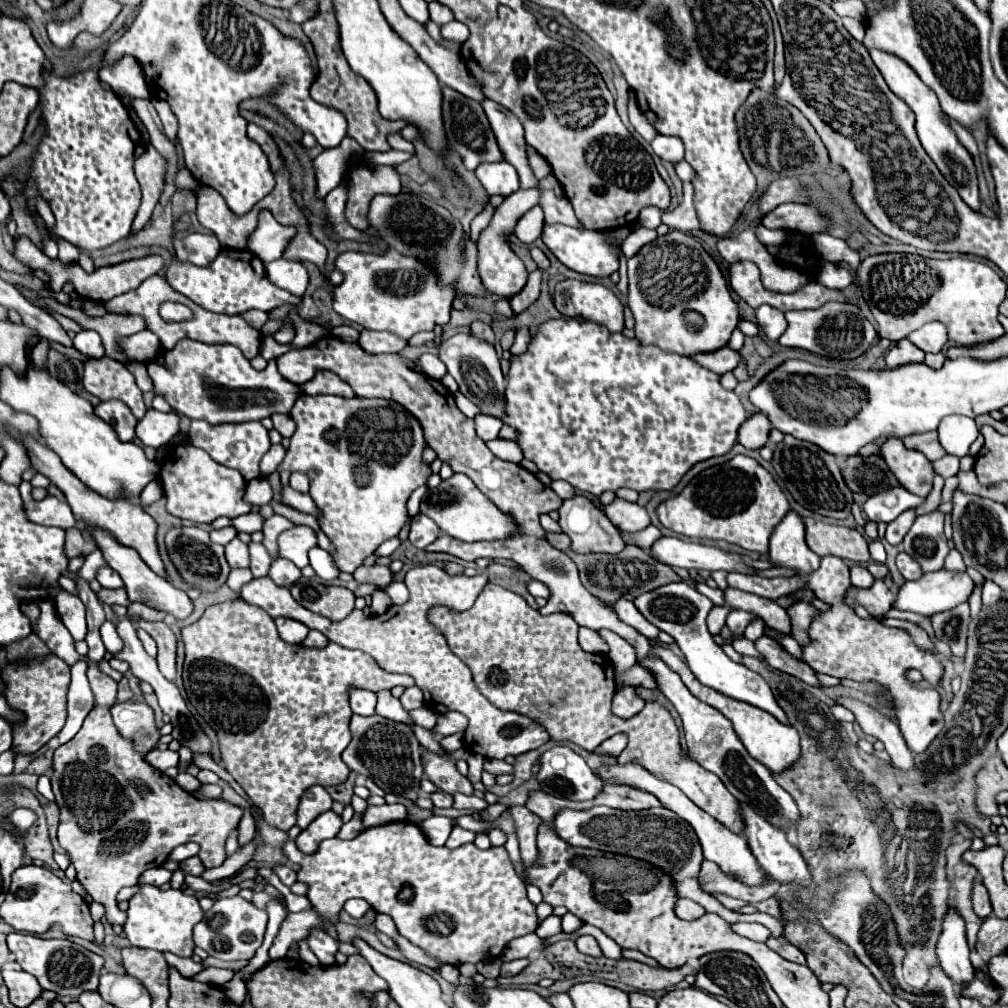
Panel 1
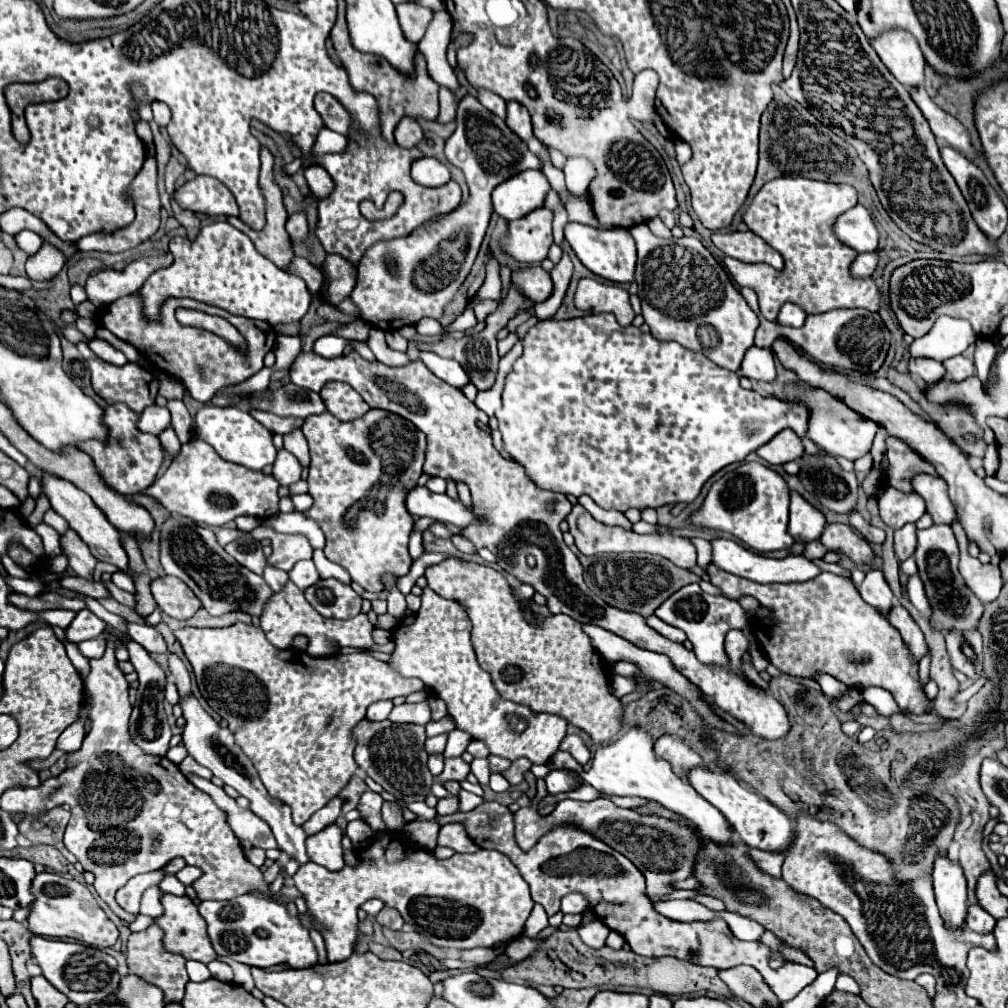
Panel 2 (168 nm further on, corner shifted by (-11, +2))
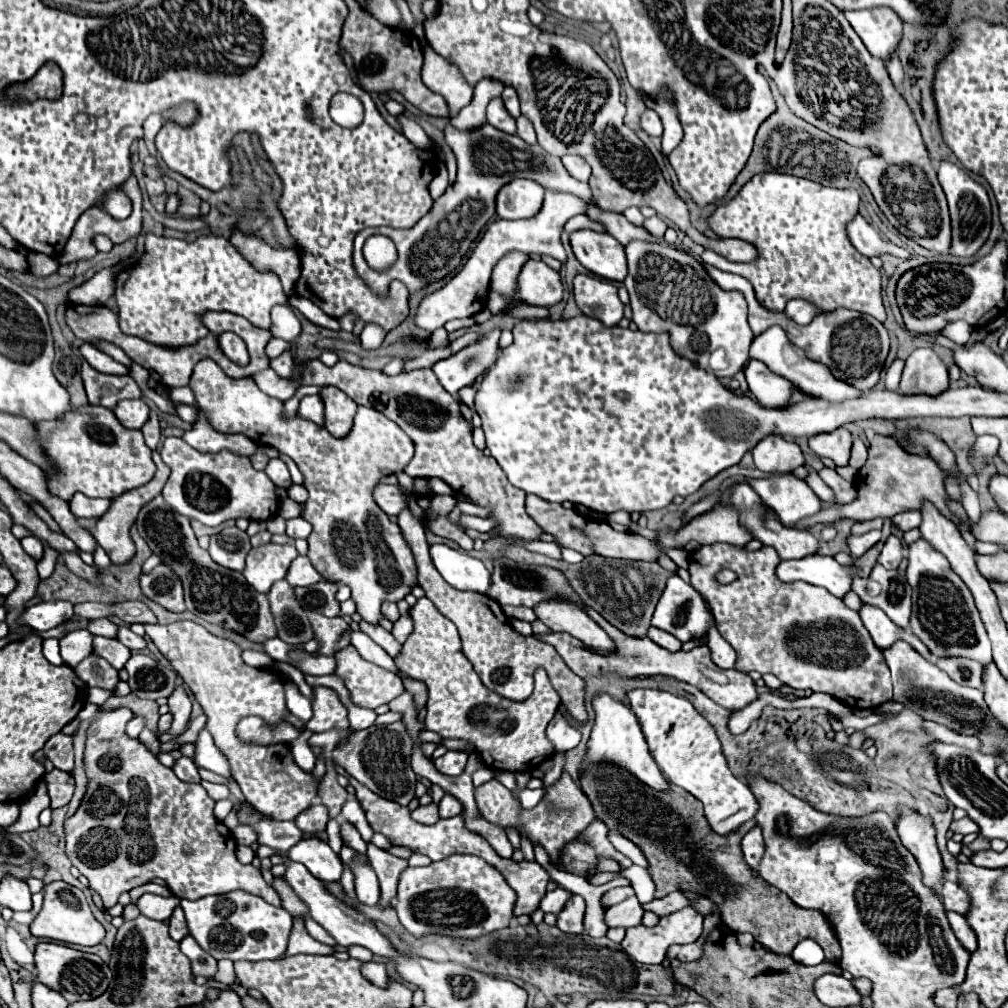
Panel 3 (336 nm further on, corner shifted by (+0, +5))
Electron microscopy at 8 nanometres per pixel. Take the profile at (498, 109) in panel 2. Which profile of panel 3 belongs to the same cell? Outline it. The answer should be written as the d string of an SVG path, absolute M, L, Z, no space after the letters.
M493 98L489 102L489 106L487 106L487 122L491 126L495 126L497 130L505 132L505 134L517 134L515 118L511 118L511 114L503 106L503 100L501 98Z

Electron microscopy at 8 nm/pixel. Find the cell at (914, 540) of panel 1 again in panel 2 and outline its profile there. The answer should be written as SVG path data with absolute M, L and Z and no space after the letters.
M932 525L918 531L918 547L914 551L914 559L920 569L920 579L924 581L926 595L932 603L932 627L940 625L942 633L950 629L974 629L984 609L984 605L970 593L970 589L966 589L958 573L958 557L960 551L950 525Z

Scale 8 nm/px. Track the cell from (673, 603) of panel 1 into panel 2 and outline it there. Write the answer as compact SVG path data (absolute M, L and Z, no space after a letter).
M690 583L682 589L678 589L674 595L670 595L656 609L656 617L660 617L668 625L674 625L686 633L688 641L694 645L692 649L694 649L698 661L702 661L704 665L718 665L718 667L730 665L730 657L724 651L726 629L742 629L748 623L744 609L740 607L738 601L728 599L728 597L708 595L700 589L698 583Z

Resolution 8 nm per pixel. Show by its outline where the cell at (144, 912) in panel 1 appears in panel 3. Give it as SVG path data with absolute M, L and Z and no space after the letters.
M187 936L187 938L181 940L181 950L191 960L193 974L203 976L207 980L215 978L215 974L217 974L217 960L211 958L211 954L207 954L205 950L201 950L191 936Z

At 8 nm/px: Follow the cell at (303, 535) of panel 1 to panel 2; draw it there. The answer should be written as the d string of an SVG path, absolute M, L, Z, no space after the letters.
M278 533L272 539L272 555L268 557L268 563L272 563L278 569L290 571L300 559L312 559L312 545L304 535Z

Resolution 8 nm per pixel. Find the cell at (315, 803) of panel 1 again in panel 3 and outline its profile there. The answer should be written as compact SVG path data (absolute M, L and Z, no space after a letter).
M313 804L313 806L309 806L305 812L301 812L295 818L295 824L305 834L317 834L317 832L323 832L325 830L327 820L329 820L327 808L323 804Z

